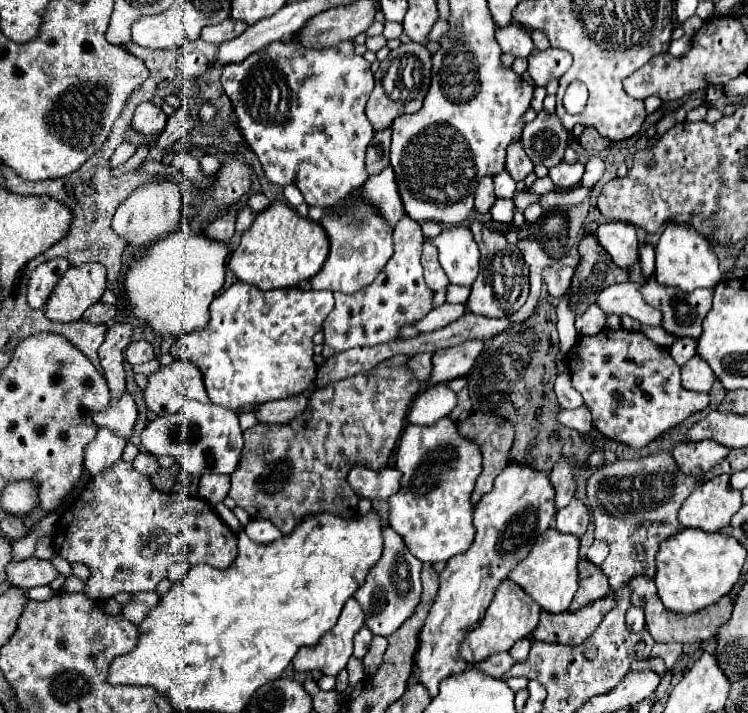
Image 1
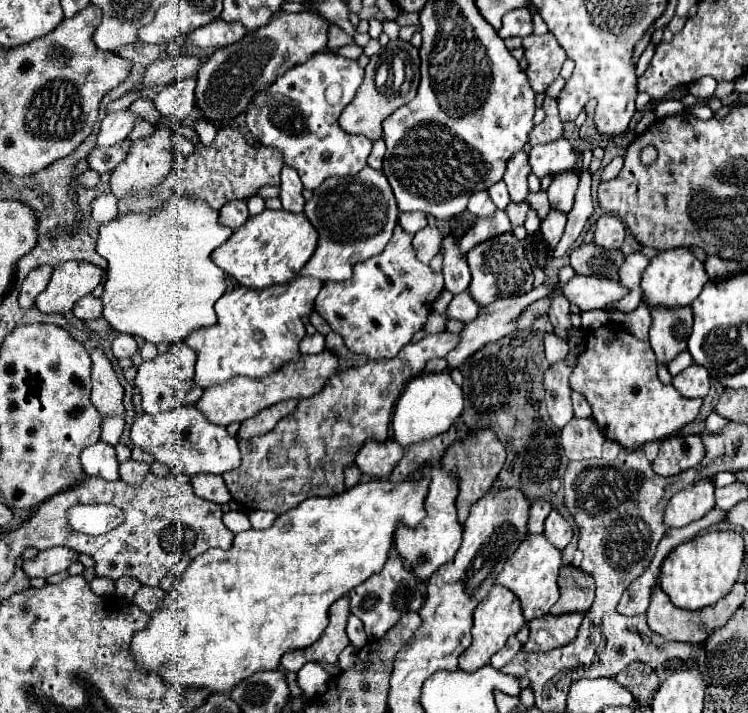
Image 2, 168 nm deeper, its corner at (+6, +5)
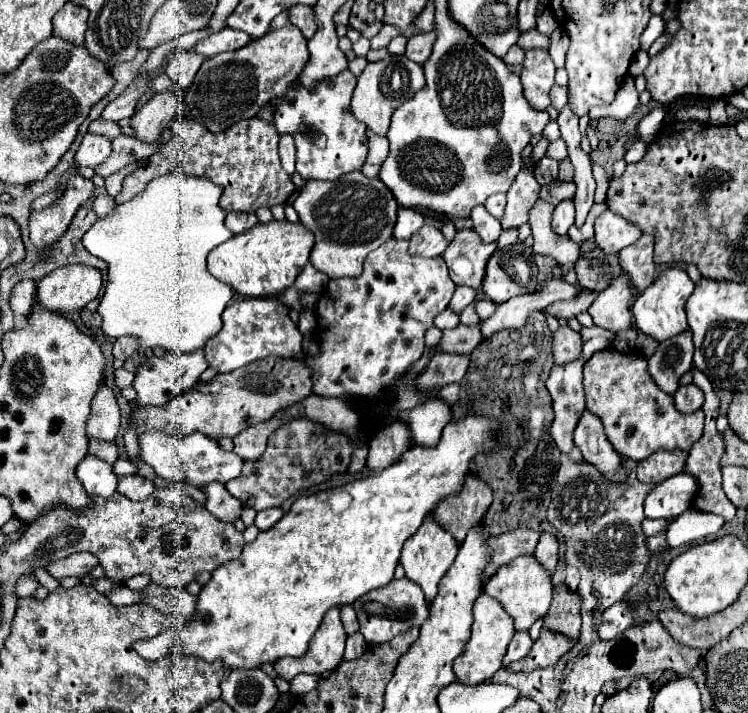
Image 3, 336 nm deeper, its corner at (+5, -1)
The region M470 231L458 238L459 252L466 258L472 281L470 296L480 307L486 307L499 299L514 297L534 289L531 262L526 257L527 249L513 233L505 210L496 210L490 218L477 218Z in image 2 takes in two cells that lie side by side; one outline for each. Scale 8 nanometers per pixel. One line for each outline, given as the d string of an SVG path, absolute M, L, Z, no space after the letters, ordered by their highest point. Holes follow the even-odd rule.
M496 210L490 218L477 218L472 226L469 232L458 238L459 252L462 253L463 258L466 258L476 245L512 231L505 210Z
M511 232L488 239L471 249L466 255L472 275L468 290L480 307L486 307L499 299L514 297L534 289L533 268L526 257L526 252L524 242Z

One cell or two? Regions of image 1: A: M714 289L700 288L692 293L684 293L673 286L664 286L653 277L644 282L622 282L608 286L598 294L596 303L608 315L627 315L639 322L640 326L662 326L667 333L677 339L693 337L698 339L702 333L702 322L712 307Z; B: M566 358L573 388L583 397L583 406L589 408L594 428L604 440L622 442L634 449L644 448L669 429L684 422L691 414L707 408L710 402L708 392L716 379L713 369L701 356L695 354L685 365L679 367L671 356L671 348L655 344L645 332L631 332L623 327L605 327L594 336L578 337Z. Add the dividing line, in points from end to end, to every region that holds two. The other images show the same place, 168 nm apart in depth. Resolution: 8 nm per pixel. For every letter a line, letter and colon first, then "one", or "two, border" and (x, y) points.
A: two, border (638, 284), (637, 288), (641, 297), (661, 313), (662, 325)
B: two, border (681, 367), (679, 371), (680, 383), (687, 389), (707, 393)

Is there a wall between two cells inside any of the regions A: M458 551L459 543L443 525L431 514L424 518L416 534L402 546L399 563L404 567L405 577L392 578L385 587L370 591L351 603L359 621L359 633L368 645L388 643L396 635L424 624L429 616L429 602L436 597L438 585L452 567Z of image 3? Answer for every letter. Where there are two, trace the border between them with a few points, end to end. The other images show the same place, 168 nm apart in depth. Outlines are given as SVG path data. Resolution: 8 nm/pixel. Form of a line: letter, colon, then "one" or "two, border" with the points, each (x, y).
A: two, border (405, 577), (415, 582), (429, 601)

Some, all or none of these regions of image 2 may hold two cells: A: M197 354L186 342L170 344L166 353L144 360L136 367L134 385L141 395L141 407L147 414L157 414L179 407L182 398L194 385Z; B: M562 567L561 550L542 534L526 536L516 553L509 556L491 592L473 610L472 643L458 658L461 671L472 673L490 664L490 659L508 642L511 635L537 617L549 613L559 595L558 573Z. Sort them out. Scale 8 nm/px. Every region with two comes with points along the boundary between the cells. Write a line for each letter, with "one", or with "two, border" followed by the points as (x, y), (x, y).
A: one
B: two, border (495, 582), (505, 586), (519, 601), (520, 612), (526, 623)

